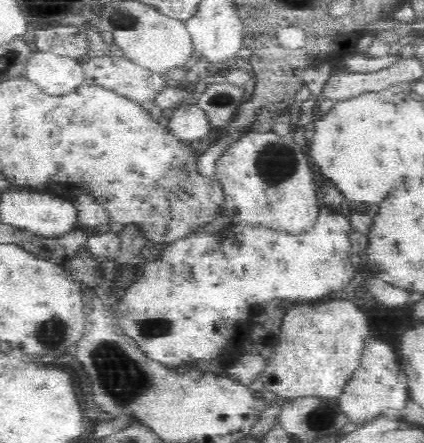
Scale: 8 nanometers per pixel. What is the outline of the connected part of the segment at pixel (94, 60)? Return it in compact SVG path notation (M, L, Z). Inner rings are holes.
M115 54L112 57L89 56L82 59L81 63L86 85L106 88L140 104L152 103L157 94L165 88L165 83L163 83L163 77L161 77L160 73L147 70L125 56L120 57Z

